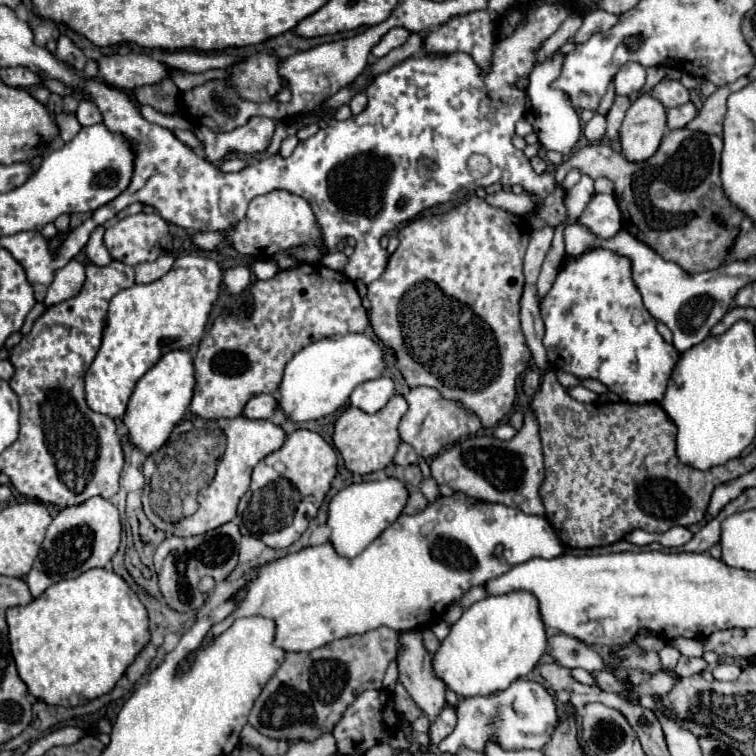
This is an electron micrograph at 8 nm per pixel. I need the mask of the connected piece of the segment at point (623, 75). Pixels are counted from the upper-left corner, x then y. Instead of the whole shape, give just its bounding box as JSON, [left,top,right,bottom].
[615,62,645,96]

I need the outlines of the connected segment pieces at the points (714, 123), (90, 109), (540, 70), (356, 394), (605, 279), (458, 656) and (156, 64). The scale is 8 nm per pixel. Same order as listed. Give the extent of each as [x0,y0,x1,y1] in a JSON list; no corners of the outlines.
[[687,76,751,134],[75,98,103,126],[527,52,581,154],[349,376,395,414],[541,248,679,404],[431,592,547,698],[99,54,171,92]]

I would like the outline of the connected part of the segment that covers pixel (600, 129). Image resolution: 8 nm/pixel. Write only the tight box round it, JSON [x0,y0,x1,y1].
[583,113,606,143]

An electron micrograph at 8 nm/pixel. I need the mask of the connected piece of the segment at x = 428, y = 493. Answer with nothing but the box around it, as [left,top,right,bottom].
[419,478,439,502]

